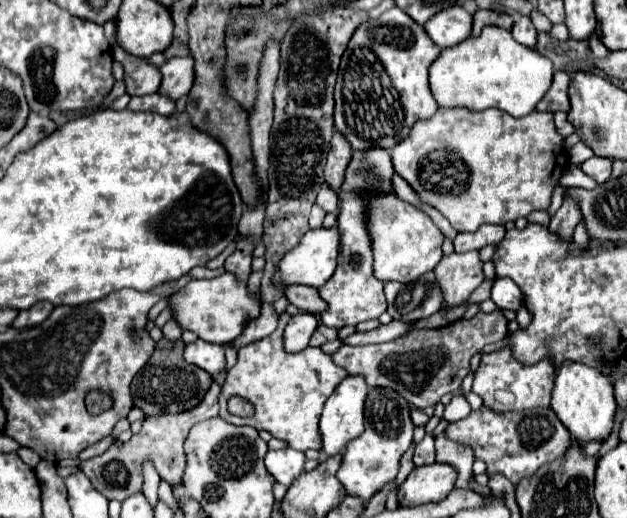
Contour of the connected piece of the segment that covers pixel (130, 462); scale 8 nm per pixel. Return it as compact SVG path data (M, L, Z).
M212 382L206 398L194 410L186 410L186 414L162 414L158 418L146 418L140 434L134 434L124 444L114 442L104 454L80 462L80 470L90 478L90 482L100 494L104 494L108 500L118 500L118 502L124 502L128 496L142 492L142 484L144 484L142 464L144 462L152 462L160 478L166 480L172 488L178 488L184 476L184 468L186 468L184 440L188 438L188 432L192 430L194 424L218 416L218 394L220 394L220 386Z

